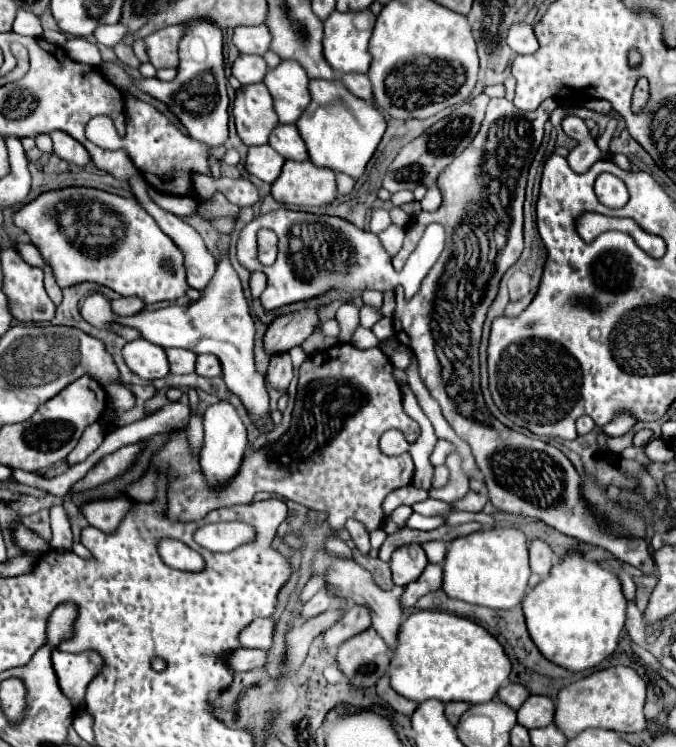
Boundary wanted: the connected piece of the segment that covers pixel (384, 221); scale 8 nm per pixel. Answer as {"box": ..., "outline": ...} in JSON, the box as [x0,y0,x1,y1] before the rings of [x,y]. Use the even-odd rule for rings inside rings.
{"box":[370,209,392,235],"outline":[[[374,209],[372,221],[370,221],[370,231],[378,235],[378,233],[382,233],[390,223],[392,223],[392,221],[390,221],[390,215],[388,215],[386,209]]]}

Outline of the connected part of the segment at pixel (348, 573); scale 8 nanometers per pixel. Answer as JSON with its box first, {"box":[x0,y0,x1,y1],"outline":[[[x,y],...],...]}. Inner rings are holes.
{"box":[314,551,404,651],"outline":[[[318,551],[314,555],[314,571],[328,573],[328,589],[332,589],[332,593],[336,593],[336,599],[350,599],[352,603],[358,605],[368,605],[368,609],[372,609],[372,627],[380,633],[380,637],[388,643],[388,647],[394,651],[396,643],[398,643],[398,631],[400,625],[404,621],[404,613],[400,607],[400,595],[402,595],[402,587],[394,587],[392,591],[382,591],[374,581],[372,575],[360,567],[356,561],[346,561],[346,559],[332,559],[332,555],[328,551]]]}

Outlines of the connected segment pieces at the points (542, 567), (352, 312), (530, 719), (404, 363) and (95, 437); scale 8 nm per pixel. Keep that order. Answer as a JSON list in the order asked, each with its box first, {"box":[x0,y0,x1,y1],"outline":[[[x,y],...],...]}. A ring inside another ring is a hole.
[{"box":[530,539,554,577],"outline":[[[534,539],[530,543],[530,567],[534,573],[538,573],[540,577],[546,577],[552,569],[554,563],[554,553],[550,549],[550,545],[542,539]]]},{"box":[336,303,358,341],"outline":[[[344,303],[340,305],[340,309],[336,311],[336,319],[340,323],[340,341],[350,341],[352,339],[352,333],[356,329],[356,323],[358,321],[358,307],[354,303]]]},{"box":[518,695,554,729],"outline":[[[530,695],[518,709],[518,723],[526,729],[546,727],[554,721],[554,703],[546,695]]]},{"box":[392,351,414,369],"outline":[[[396,351],[394,357],[392,357],[392,363],[394,363],[396,367],[408,369],[410,363],[412,363],[412,359],[414,359],[414,353],[412,353],[412,351]]]},{"box":[68,423,104,465],"outline":[[[92,423],[92,425],[88,425],[86,429],[84,429],[84,433],[82,433],[82,437],[80,437],[80,441],[78,441],[78,445],[74,447],[74,451],[68,455],[68,465],[74,465],[74,463],[78,463],[78,461],[84,461],[92,451],[96,451],[98,449],[98,445],[102,443],[102,439],[104,439],[104,425],[102,423]]]}]

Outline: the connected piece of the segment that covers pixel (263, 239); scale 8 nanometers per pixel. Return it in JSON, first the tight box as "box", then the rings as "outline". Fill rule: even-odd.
{"box":[258,231,278,265],"outline":[[[270,231],[258,233],[258,259],[262,265],[272,265],[278,253],[278,237]]]}

